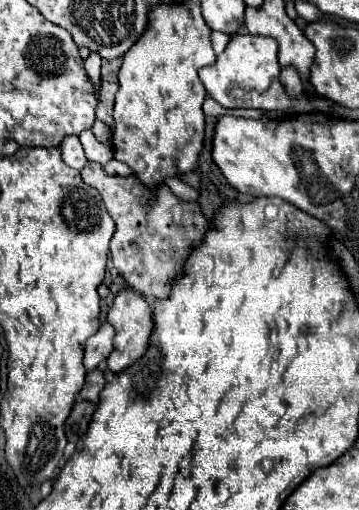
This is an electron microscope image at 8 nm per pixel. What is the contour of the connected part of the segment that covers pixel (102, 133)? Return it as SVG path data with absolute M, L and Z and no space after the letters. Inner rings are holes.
M96 119L96 123L94 123L92 131L94 131L94 135L96 135L96 139L98 139L100 143L110 143L110 139L112 139L112 133L110 133L108 125L104 125L102 121L98 121L98 119Z

